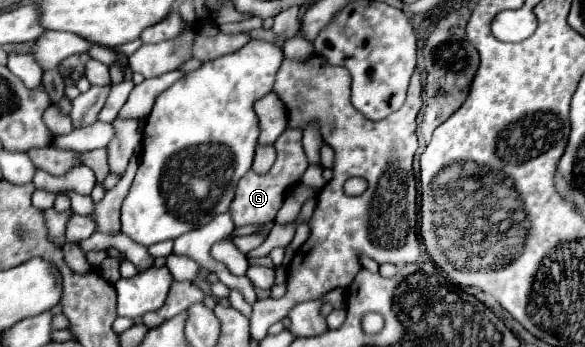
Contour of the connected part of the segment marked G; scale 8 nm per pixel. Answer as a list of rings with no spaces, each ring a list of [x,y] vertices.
[[[286,128],[278,138],[278,158],[274,166],[266,174],[256,174],[254,170],[248,170],[236,188],[236,196],[230,204],[230,214],[234,224],[264,224],[276,218],[276,212],[280,210],[286,192],[300,182],[304,170],[308,168],[308,160],[302,148],[302,130],[300,128]]]

